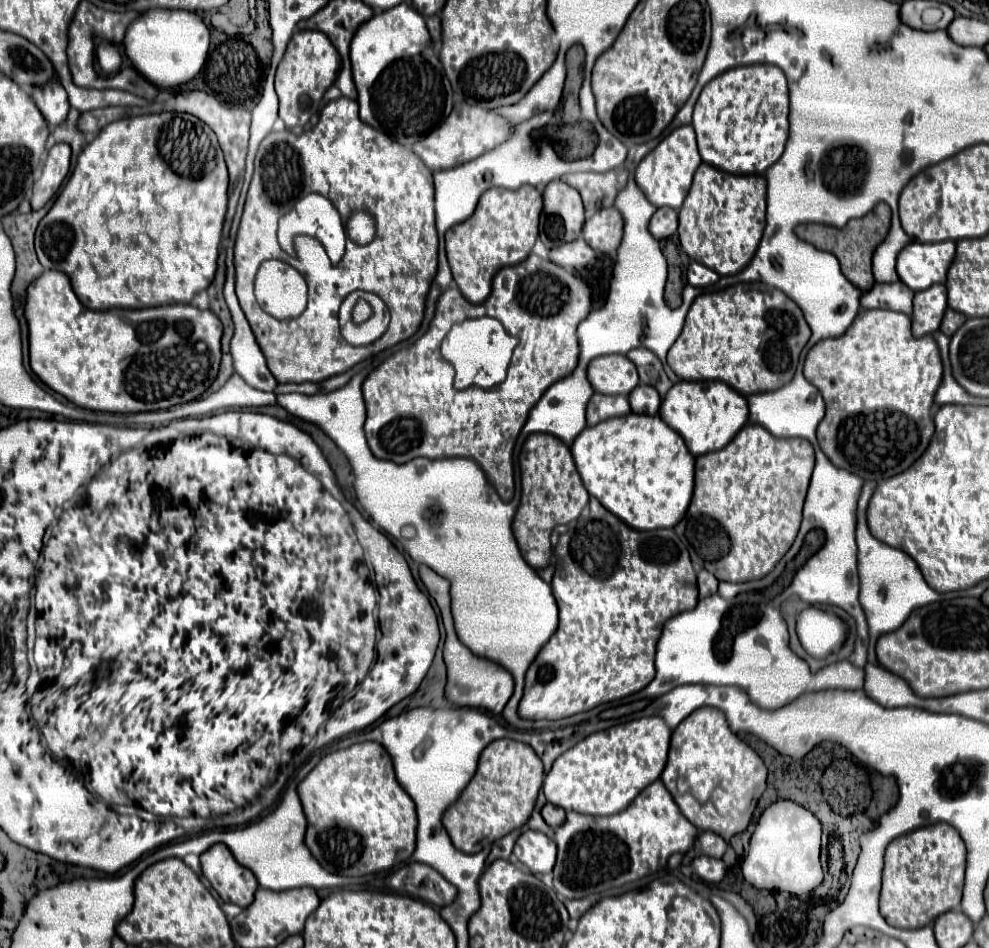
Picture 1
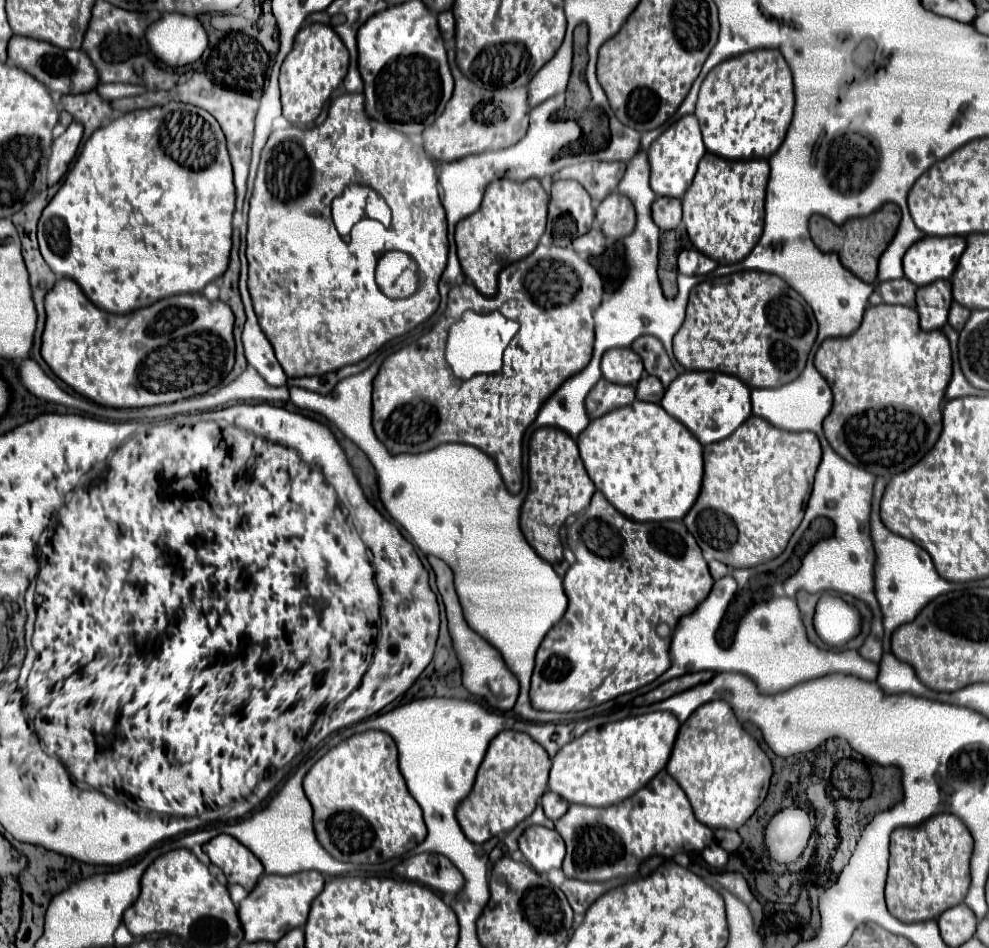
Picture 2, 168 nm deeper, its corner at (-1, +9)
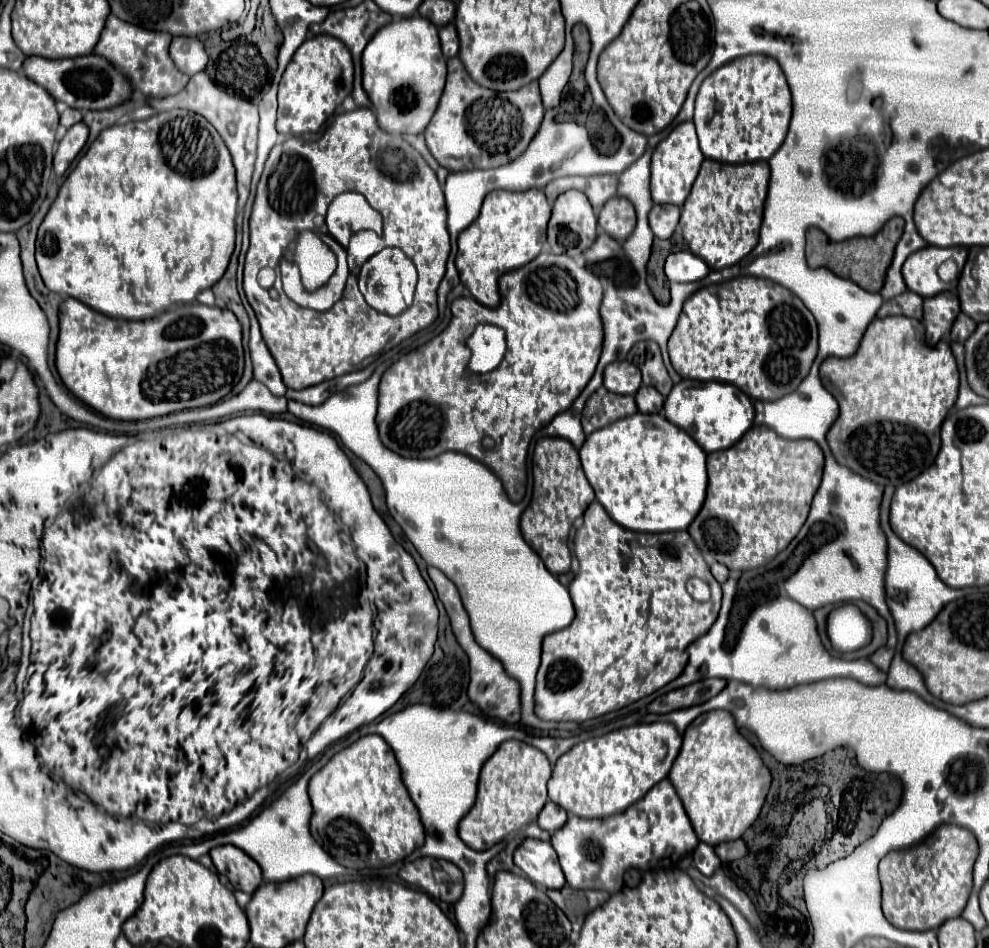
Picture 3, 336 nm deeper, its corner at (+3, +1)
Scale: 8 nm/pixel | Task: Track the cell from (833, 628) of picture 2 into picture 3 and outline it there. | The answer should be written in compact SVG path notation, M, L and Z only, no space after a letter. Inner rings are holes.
M842 605L828 615L826 625L830 643L836 651L858 651L870 643L872 627L856 605Z

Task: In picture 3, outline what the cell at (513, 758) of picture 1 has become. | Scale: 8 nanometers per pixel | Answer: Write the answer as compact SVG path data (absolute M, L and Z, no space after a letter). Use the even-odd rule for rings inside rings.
M520 741L502 743L482 767L478 799L458 827L460 839L470 849L484 851L502 841L508 833L514 833L534 821L546 803L546 783L550 775L552 767L542 751Z

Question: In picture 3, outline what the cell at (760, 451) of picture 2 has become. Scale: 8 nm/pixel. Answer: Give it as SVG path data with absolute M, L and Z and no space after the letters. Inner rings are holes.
M754 425L734 447L724 449L724 451L716 451L716 453L710 453L708 455L708 495L706 495L706 503L704 503L702 511L696 515L696 519L692 521L692 525L688 527L688 533L696 541L698 549L704 555L704 559L708 561L708 565L714 563L714 561L718 561L718 563L724 563L728 569L746 571L746 569L756 569L760 565L770 563L780 551L784 551L788 547L788 543L802 529L802 525L804 525L804 521L808 517L808 511L810 511L812 497L814 497L814 493L816 493L816 489L820 487L820 481L822 481L822 469L824 469L824 453L822 453L822 449L814 441L808 441L808 439L802 439L802 441L782 439L770 427L760 427L760 425Z

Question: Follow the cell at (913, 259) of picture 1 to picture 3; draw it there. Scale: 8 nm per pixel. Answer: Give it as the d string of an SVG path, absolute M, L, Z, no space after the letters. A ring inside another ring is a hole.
M928 245L926 249L920 249L906 259L906 263L902 267L902 275L904 275L904 281L906 281L910 291L918 293L920 297L932 297L932 295L938 295L942 291L954 289L952 283L944 283L938 277L940 263L954 259L958 263L958 267L962 269L966 263L966 257L968 257L966 247L942 249L942 247Z

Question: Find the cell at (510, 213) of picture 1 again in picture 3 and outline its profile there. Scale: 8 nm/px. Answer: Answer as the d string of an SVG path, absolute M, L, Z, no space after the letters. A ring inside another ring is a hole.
M528 189L522 193L492 191L486 195L478 219L460 233L456 255L460 281L470 289L476 301L486 307L496 307L500 303L500 275L530 263L540 253L542 243L546 241L550 209L542 189Z

